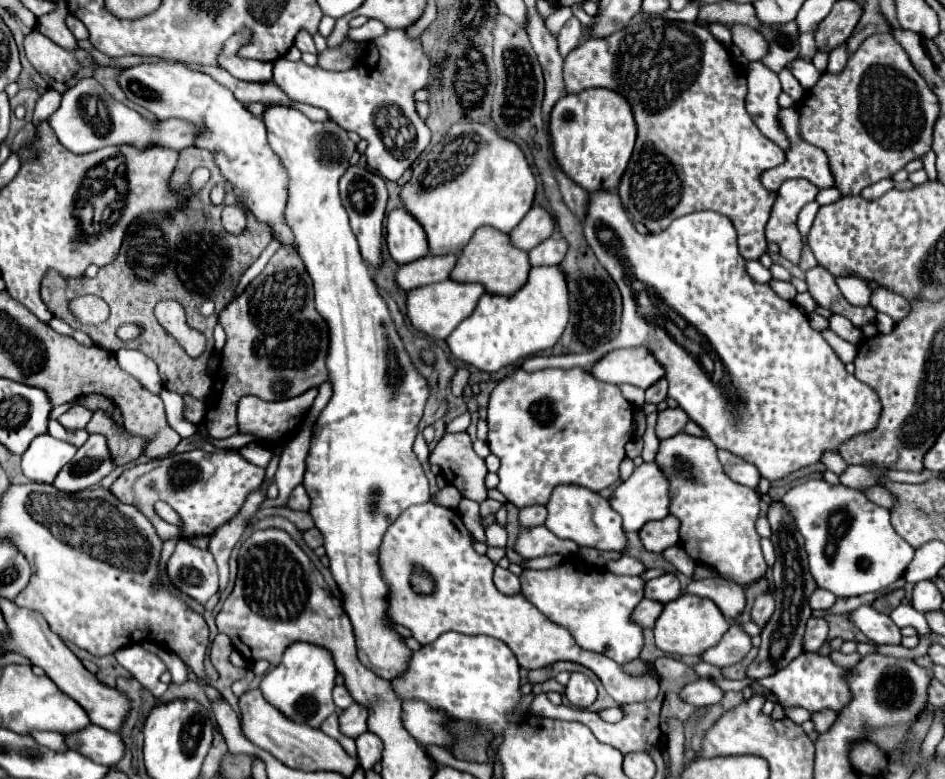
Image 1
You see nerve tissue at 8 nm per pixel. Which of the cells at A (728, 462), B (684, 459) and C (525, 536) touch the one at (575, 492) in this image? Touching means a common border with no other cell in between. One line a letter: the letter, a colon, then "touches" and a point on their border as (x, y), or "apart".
A: apart
B: apart
C: touches (559, 537)

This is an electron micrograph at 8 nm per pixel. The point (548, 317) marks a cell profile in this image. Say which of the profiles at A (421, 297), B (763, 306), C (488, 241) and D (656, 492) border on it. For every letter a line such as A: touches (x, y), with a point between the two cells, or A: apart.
A: touches (466, 317)
B: touches (529, 356)
C: touches (515, 291)
D: apart

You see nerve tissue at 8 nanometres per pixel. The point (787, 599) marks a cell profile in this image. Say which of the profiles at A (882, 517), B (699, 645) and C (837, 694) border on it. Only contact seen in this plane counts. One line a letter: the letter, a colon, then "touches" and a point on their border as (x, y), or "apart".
A: touches (804, 542)
B: apart
C: touches (780, 668)

